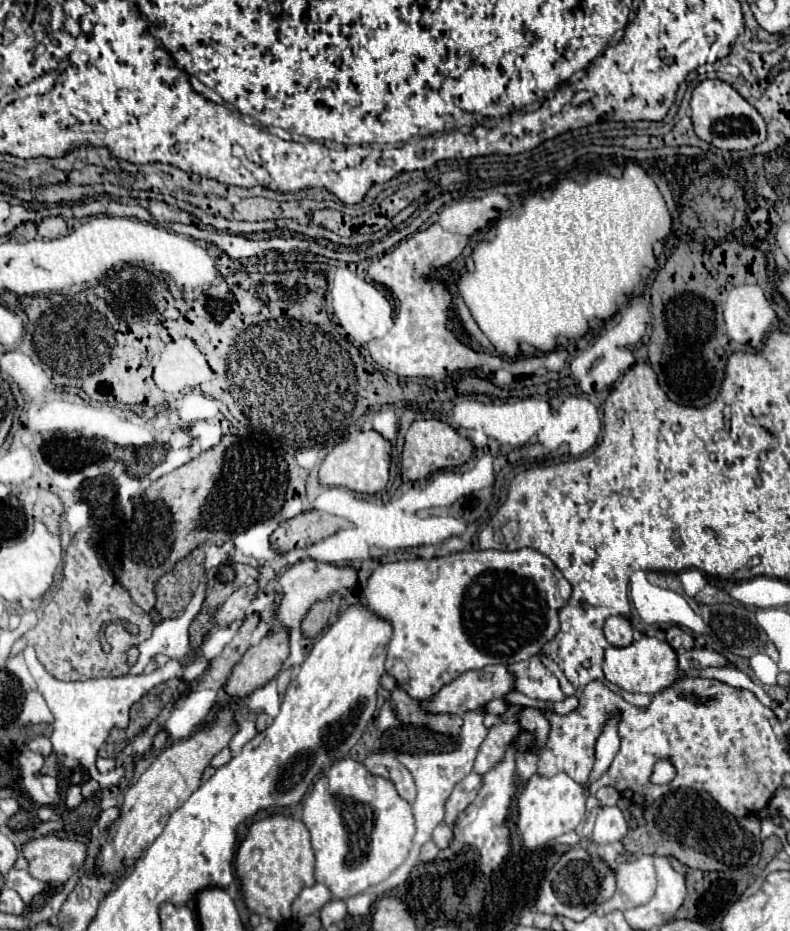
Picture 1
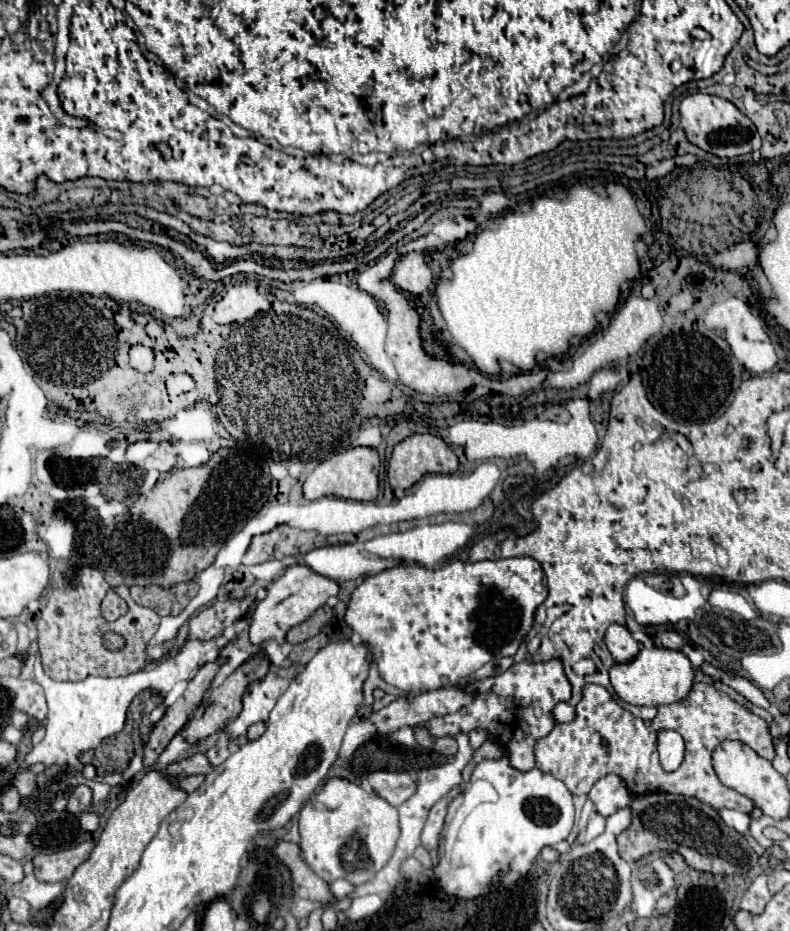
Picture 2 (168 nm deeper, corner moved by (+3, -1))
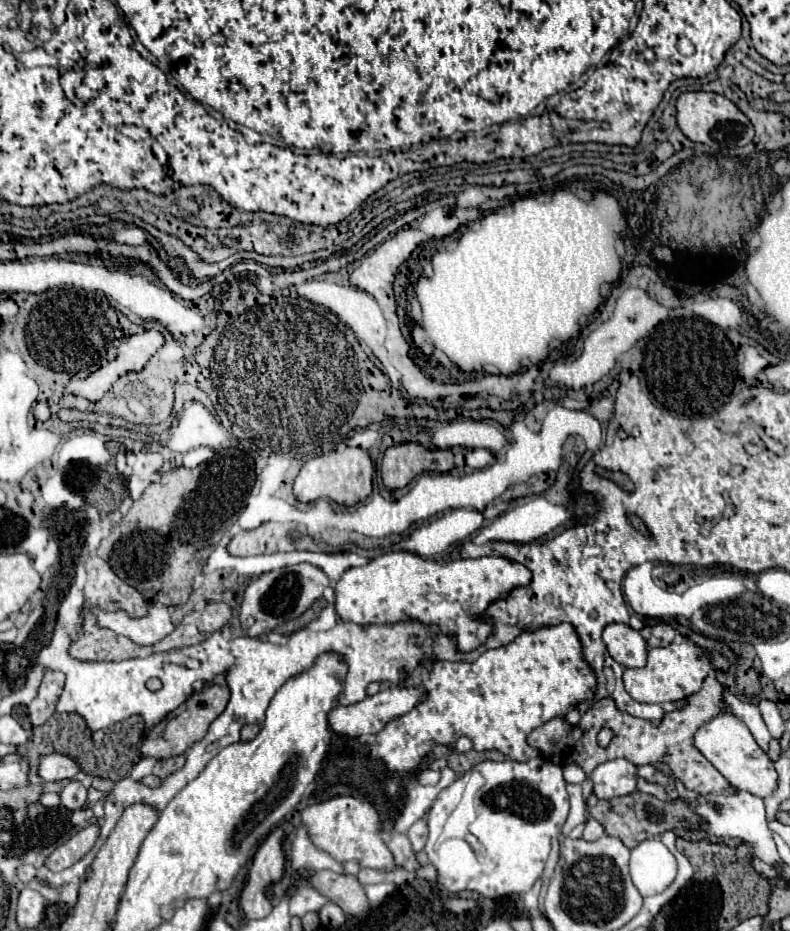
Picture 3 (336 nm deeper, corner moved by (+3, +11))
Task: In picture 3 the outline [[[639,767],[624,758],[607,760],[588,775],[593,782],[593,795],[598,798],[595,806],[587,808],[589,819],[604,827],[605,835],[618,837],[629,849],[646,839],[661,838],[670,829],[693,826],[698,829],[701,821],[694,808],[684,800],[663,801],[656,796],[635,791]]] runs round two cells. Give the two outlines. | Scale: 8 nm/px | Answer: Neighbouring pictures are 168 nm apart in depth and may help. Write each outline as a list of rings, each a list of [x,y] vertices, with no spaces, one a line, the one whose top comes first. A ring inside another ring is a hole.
[[[624,758],[607,760],[588,775],[593,782],[593,795],[611,799],[635,792],[639,767]]]
[[[635,791],[633,794],[597,801],[595,806],[587,808],[589,819],[603,826],[605,835],[620,838],[629,849],[634,849],[638,843],[646,839],[661,838],[667,830],[688,826],[698,829],[701,824],[694,808],[688,806],[680,797],[663,801],[656,796]]]

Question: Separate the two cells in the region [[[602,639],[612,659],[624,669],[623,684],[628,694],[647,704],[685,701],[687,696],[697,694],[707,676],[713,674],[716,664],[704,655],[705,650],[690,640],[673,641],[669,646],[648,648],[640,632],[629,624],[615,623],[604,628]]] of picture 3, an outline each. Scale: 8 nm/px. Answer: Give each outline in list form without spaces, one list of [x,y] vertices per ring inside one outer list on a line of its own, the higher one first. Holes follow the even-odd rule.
[[[609,624],[604,628],[602,639],[608,654],[623,668],[646,666],[647,642],[629,624]]]
[[[680,639],[669,646],[647,649],[647,663],[642,668],[625,668],[623,684],[628,694],[647,704],[664,704],[665,702],[685,701],[687,696],[697,694],[707,676],[713,674],[716,664],[704,655],[705,650],[690,640]]]

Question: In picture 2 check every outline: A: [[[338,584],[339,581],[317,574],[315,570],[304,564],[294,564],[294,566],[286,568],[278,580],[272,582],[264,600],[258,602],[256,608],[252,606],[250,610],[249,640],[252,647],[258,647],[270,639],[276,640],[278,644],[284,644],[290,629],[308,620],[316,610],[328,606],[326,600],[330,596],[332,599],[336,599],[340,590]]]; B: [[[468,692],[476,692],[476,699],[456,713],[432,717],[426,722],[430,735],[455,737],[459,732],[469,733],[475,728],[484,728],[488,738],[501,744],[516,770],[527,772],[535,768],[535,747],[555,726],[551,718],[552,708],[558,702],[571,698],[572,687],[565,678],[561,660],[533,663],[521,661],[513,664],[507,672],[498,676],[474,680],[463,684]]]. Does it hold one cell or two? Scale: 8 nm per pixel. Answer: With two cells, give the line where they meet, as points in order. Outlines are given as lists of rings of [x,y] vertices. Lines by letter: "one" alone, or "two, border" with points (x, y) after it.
A: one
B: one

